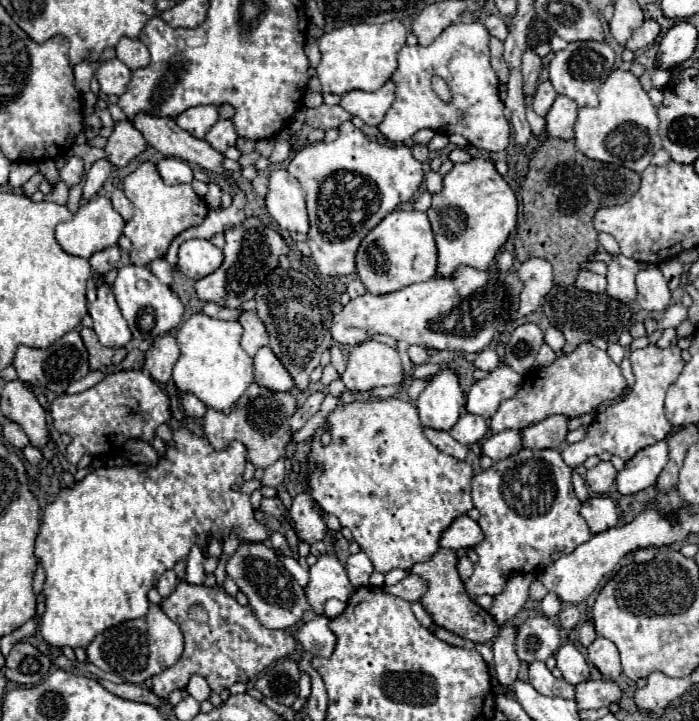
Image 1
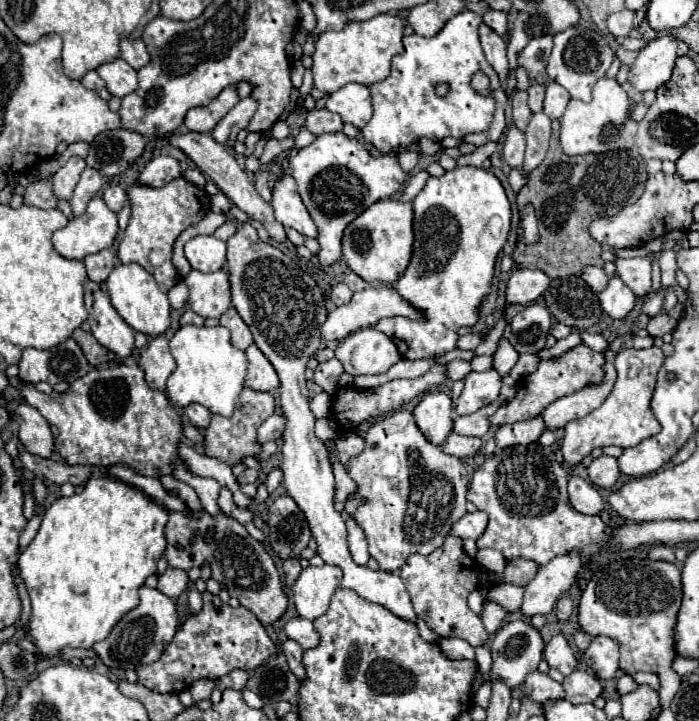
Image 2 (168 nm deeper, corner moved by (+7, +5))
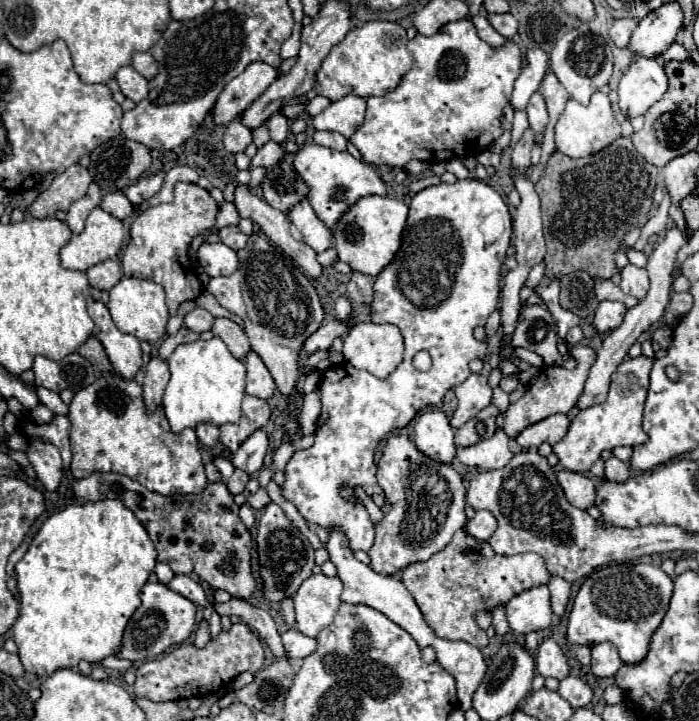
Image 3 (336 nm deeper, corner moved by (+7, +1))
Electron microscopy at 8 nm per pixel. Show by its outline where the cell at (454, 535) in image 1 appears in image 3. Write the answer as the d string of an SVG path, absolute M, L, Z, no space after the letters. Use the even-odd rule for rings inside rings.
M477 511L475 517L465 525L465 531L479 541L487 541L497 529L497 519L491 511Z

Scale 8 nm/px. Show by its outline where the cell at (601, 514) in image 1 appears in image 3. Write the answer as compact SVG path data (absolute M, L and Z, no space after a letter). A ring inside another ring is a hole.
M561 469L555 475L557 475L559 485L563 487L563 493L565 493L567 501L573 507L587 509L587 507L595 505L595 485L589 477L585 477L583 473L567 471L567 469Z

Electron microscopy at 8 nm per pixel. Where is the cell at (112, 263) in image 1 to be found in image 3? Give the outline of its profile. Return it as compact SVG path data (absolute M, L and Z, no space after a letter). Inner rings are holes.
M107 259L95 267L91 267L87 271L87 277L89 277L89 283L91 287L99 289L99 291L109 291L113 289L119 279L121 279L121 267L119 267L119 261L115 259Z

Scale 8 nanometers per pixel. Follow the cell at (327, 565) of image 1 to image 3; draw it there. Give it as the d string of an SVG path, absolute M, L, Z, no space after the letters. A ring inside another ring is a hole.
M323 573L311 575L299 587L295 601L297 629L307 637L317 637L321 629L333 623L337 607L341 605L343 583L339 577L327 577Z

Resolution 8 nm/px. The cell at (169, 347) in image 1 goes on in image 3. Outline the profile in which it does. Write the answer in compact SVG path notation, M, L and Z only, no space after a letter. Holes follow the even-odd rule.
M153 357L147 363L145 375L143 375L143 401L145 401L147 413L153 413L161 407L167 383L169 383L167 361L163 361L159 357Z

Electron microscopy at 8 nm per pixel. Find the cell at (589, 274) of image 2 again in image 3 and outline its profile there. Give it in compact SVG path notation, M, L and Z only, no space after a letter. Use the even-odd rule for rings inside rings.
M595 279L595 295L599 301L621 301L627 309L637 305L637 299L623 293L617 285L613 285L609 279Z

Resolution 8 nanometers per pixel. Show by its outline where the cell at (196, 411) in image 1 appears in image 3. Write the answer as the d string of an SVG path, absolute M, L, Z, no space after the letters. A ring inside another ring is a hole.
M201 423L197 425L195 429L199 441L205 445L205 447L215 447L219 443L219 427L215 425L209 425L209 423Z

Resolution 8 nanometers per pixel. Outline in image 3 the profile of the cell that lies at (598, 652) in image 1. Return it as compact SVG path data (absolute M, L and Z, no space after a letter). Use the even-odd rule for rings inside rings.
M599 643L591 647L591 671L597 677L613 677L621 667L621 657L613 643Z

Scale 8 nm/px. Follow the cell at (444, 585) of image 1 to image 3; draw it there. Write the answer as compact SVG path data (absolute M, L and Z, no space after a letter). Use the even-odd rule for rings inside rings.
M459 529L453 541L433 557L421 563L413 563L403 569L403 585L415 597L421 613L433 631L443 639L461 639L479 649L487 647L489 637L475 623L477 611L489 611L499 605L505 605L511 597L521 591L547 585L551 575L545 567L545 561L537 553L521 555L495 555L491 559L467 547L467 533Z

